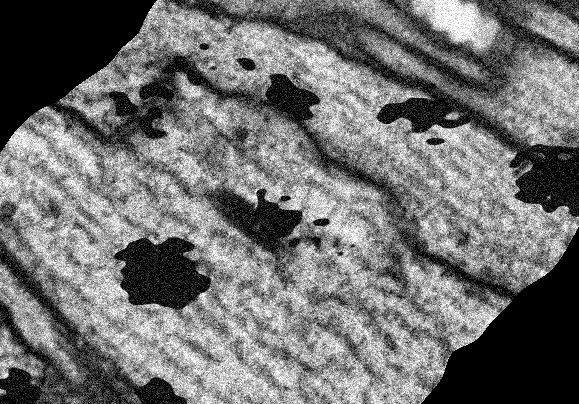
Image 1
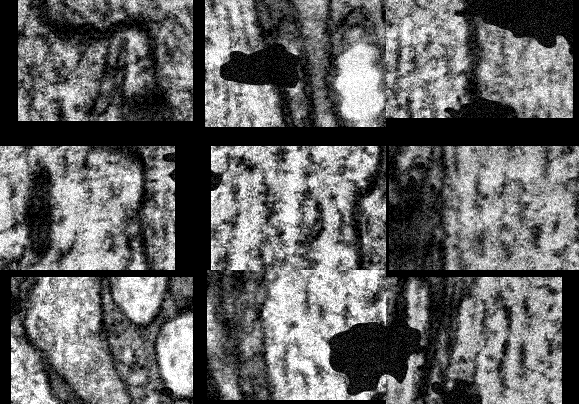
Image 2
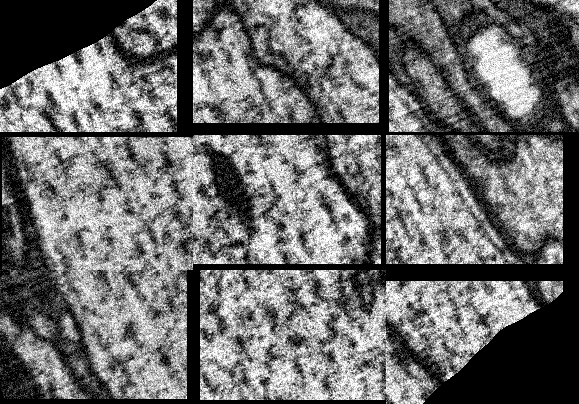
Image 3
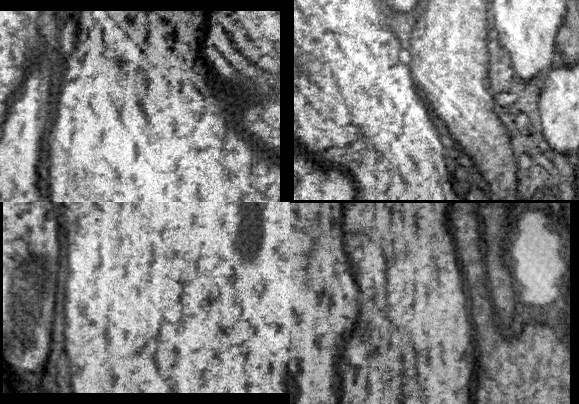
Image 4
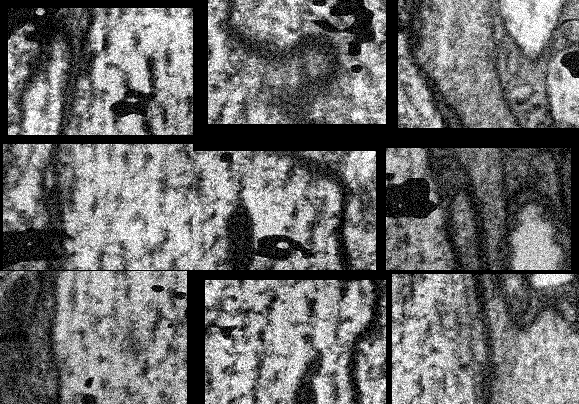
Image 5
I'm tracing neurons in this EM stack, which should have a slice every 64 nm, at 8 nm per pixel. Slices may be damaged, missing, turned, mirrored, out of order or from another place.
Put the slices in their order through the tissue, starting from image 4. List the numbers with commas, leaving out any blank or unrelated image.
4, 5, 2, 1, 3

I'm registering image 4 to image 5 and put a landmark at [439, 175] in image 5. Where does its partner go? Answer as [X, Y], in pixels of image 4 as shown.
[451, 159]

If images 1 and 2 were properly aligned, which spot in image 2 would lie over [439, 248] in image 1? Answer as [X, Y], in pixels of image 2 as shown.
[366, 223]

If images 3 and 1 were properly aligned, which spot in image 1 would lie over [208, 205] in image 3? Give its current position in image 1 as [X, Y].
[223, 239]

